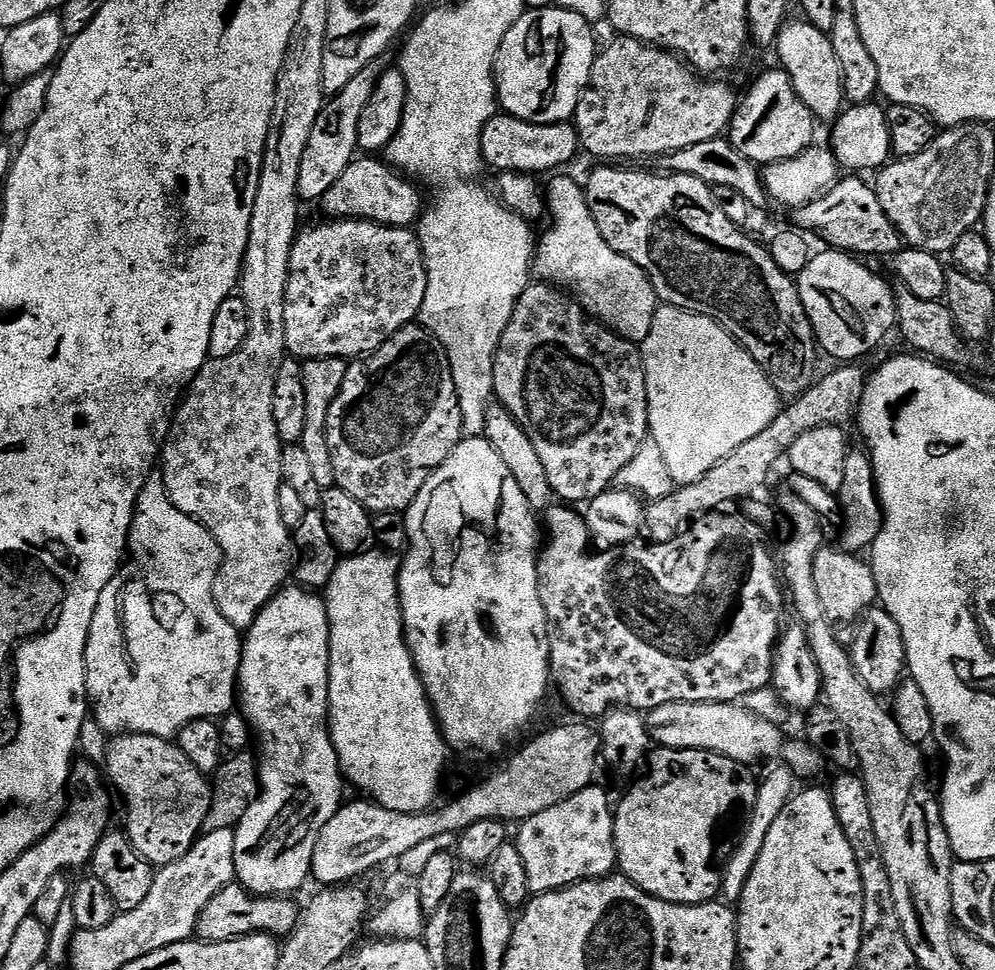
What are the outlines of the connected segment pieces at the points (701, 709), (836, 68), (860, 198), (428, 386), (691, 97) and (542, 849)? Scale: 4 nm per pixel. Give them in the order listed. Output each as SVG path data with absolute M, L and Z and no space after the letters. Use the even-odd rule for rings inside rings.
M739 703L731 704L667 704L647 713L651 743L662 748L697 748L717 752L739 764L756 766L759 760L776 760L784 752L783 763L797 777L816 776L826 761L811 744L788 740L784 744L781 725L766 722Z
M803 19L794 20L785 23L784 29L780 32L778 49L780 48L780 60L785 64L781 65L791 76L796 93L802 98L802 102L806 102L812 115L821 121L835 121L846 107L846 97L842 66L838 62L831 35L811 22L805 22Z
M841 178L837 184L831 188L825 196L820 196L814 202L810 202L804 208L795 209L795 223L803 228L805 232L814 232L821 241L824 240L825 245L831 246L833 249L849 254L855 254L860 258L868 258L864 256L888 256L895 257L896 253L905 247L906 241L900 235L899 229L896 228L892 219L886 214L886 210L882 206L880 196L876 192L875 187L871 183L867 184L867 179L852 178L856 180L848 180Z
M413 322L390 337L377 352L349 367L338 398L328 415L326 443L332 453L335 483L350 498L358 498L373 514L404 512L416 500L426 482L446 462L464 436L462 406L454 386L452 363L442 342Z
M620 36L596 57L592 83L584 93L583 103L576 109L574 125L579 131L583 151L601 156L604 162L632 162L639 156L659 158L671 152L686 150L686 146L710 142L729 131L736 115L738 95L720 78L705 78L697 74L679 55L655 44L646 44L632 36Z
M593 786L582 790L578 794L574 794L570 798L566 798L562 802L558 802L558 806L550 806L550 810L542 810L542 814L534 814L530 819L523 821L519 825L520 833L515 833L514 843L525 862L526 874L529 878L529 890L532 894L541 892L556 892L559 888L569 888L572 884L580 884L584 880L601 880L603 876L613 875L617 871L616 863L616 843L614 842L614 826L616 825L616 817L614 815L614 800L608 797L608 792L599 786Z

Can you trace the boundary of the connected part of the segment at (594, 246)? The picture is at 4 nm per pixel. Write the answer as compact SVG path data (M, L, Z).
M553 175L553 180L546 184L546 212L549 217L552 215L552 225L541 240L539 237L534 252L535 275L575 294L589 316L608 325L624 339L647 341L658 315L655 286L648 273L606 242L588 204L585 185L572 176L560 175Z

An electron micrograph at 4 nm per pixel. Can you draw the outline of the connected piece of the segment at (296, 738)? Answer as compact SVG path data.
M285 586L277 592L276 597L265 606L262 611L258 614L258 618L252 624L252 627L247 629L246 635L242 640L244 646L244 658L240 661L240 683L238 685L239 695L242 697L242 715L245 720L248 721L249 724L252 725L255 735L258 737L258 748L260 744L260 748L263 754L260 754L260 791L261 794L258 799L252 804L250 810L243 815L243 818L240 819L239 823L235 828L236 834L236 847L237 847L237 861L236 861L236 872L238 875L238 880L243 887L247 888L249 892L254 896L283 896L287 897L289 894L296 894L292 892L296 892L300 887L303 886L304 883L307 882L308 876L313 875L314 865L315 865L315 857L317 852L317 846L320 844L321 834L324 832L326 826L330 824L330 820L334 818L334 815L337 814L338 810L344 805L344 788L346 789L346 777L343 773L343 769L340 767L340 759L338 758L338 754L336 753L336 747L334 746L334 742L332 741L332 734L330 731L330 701L332 699L332 622L328 615L328 606L323 595L317 594L315 591L309 590L307 588L302 588L299 586Z

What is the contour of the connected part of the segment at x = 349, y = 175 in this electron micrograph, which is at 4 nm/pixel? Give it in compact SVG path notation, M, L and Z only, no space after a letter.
M364 159L368 160L353 160L350 166L346 166L346 170L342 170L342 178L338 178L338 182L334 182L330 190L326 190L322 201L325 217L338 220L372 220L376 224L395 228L412 228L426 207L426 200L420 197L419 190L415 188L417 185L383 159Z

